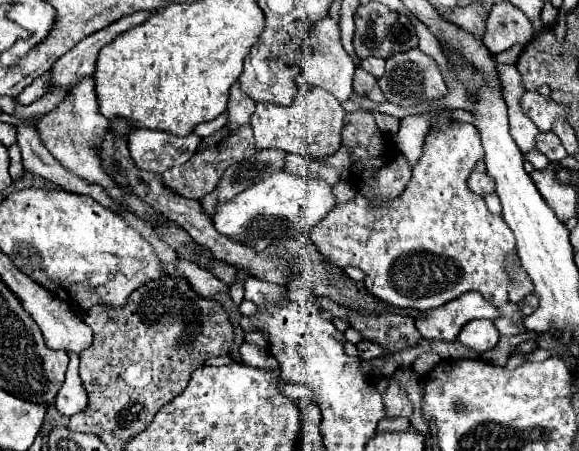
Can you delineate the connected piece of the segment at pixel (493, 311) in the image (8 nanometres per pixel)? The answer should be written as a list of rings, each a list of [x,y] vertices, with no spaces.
[[[474,291],[439,306],[439,310],[427,310],[425,318],[415,320],[419,334],[427,340],[455,340],[461,328],[473,319],[492,319],[499,316],[498,309]]]

